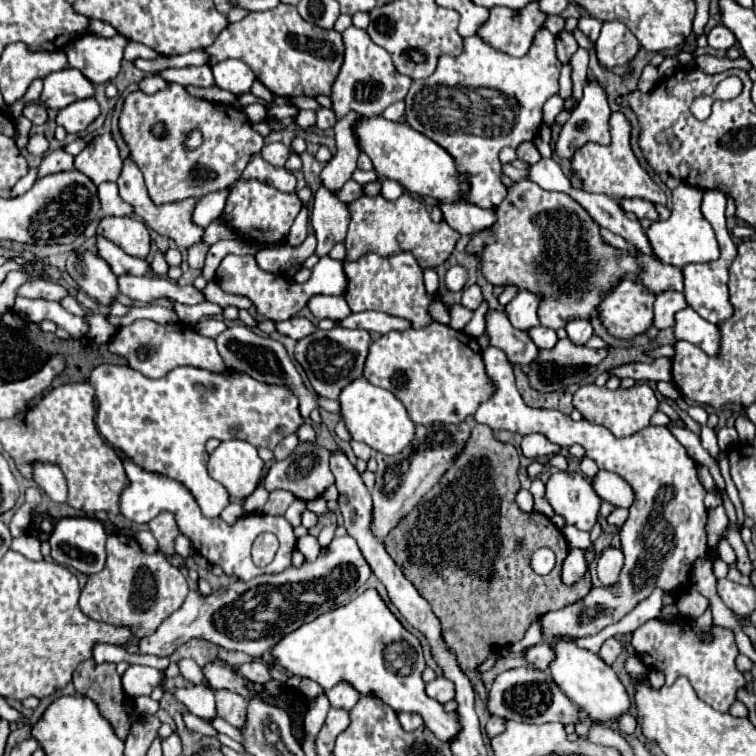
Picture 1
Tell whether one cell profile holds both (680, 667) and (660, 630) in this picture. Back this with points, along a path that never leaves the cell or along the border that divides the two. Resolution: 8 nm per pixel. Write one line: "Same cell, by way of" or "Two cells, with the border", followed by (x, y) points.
Same cell, by way of (658, 648)

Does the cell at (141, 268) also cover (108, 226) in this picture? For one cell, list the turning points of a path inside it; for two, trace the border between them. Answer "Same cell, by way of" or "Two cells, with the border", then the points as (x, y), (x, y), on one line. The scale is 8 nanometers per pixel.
Two cells, with the border (97, 235), (112, 241), (123, 249), (125, 253), (133, 257), (145, 258)

